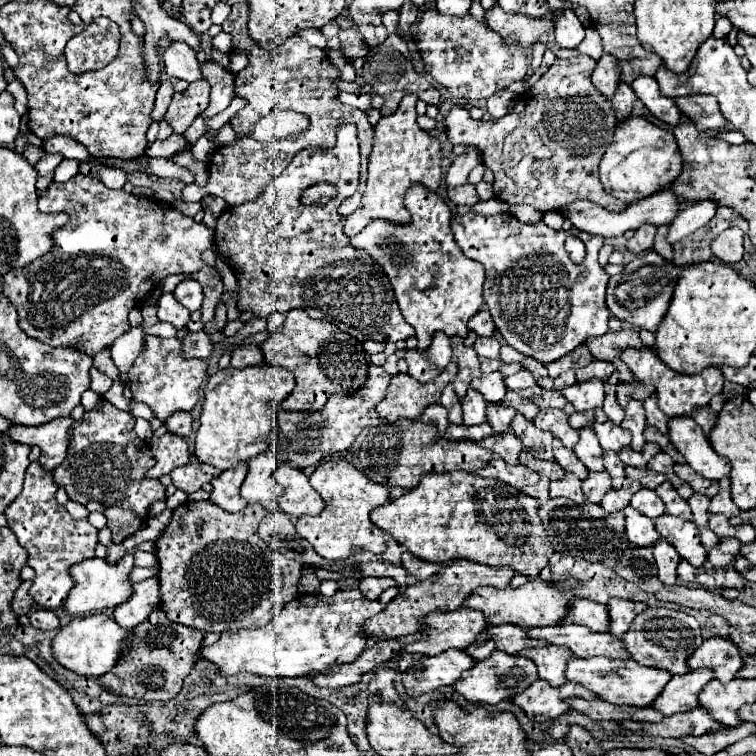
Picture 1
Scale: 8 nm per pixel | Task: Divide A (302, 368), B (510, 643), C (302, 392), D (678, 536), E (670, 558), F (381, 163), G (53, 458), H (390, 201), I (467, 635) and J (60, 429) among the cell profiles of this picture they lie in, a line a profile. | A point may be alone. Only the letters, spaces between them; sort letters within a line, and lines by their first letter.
A C
B
D
E
F H
G J
I

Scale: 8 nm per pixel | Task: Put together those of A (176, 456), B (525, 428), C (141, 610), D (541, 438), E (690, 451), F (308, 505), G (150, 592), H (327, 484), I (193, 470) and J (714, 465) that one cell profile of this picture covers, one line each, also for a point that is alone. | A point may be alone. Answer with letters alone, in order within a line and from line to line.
A
B D
C G
E J
F
H
I

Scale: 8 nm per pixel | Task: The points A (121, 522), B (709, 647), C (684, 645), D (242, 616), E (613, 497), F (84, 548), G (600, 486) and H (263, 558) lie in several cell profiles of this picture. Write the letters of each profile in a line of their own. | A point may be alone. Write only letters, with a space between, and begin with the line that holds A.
A
B
C
D H
E
F
G

